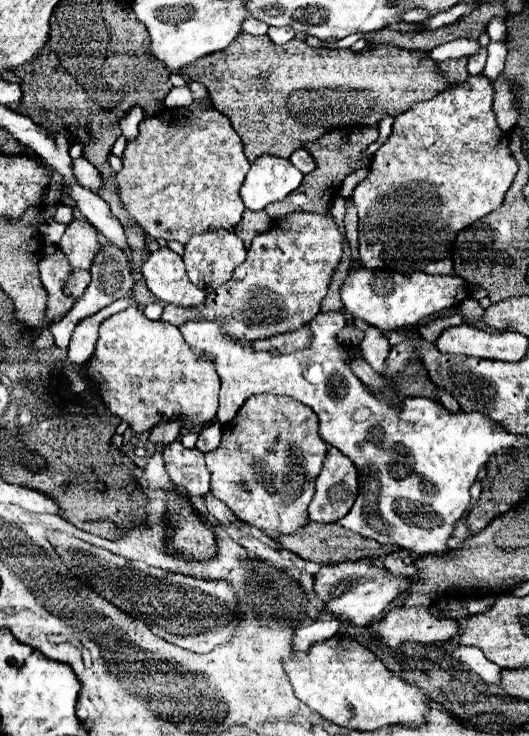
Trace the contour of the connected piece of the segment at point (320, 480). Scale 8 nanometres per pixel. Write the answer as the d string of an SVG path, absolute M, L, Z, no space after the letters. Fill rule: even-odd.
M328 448L320 476L316 478L316 494L310 502L310 520L338 522L344 518L358 496L358 470L354 462L338 448Z

